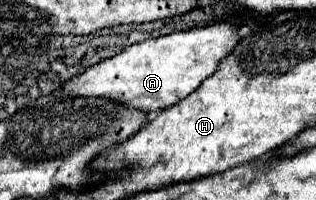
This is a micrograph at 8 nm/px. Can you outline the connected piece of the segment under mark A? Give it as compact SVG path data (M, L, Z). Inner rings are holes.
M212 24L206 28L194 28L188 32L172 32L154 40L132 44L120 54L102 60L82 74L62 82L60 96L56 100L76 98L106 98L126 108L136 108L144 114L152 114L174 106L184 96L194 92L202 80L206 80L218 66L218 62L236 46L238 26Z

